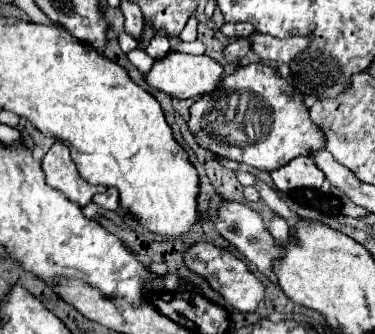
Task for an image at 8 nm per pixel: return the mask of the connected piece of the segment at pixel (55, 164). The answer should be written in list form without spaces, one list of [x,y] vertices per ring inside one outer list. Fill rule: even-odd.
[[[55,142],[49,148],[49,152],[43,158],[43,172],[49,186],[61,190],[79,206],[87,206],[93,200],[93,196],[103,190],[103,186],[91,186],[79,176],[69,156],[69,148],[63,142]]]

